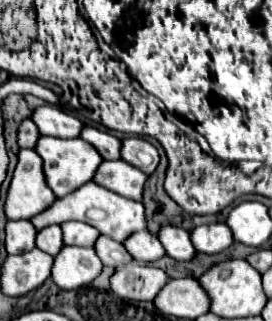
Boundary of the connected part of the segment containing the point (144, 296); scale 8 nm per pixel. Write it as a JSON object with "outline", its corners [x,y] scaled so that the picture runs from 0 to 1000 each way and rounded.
{"outline":[[[482,816],[408,860],[408,903],[474,935],[563,935],[614,879],[621,860],[599,841]]]}

